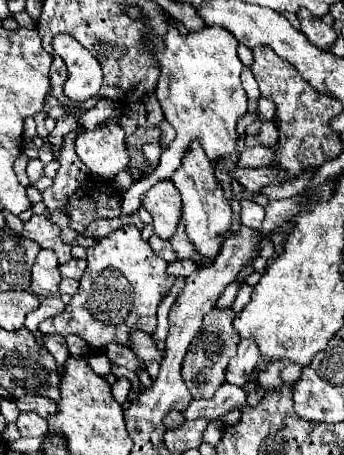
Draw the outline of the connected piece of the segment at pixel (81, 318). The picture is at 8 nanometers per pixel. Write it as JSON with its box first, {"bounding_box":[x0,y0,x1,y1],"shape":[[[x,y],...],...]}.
{"bounding_box":[39,225,175,349],"shape":[[[125,225],[113,231],[109,237],[99,239],[93,247],[87,249],[87,269],[79,281],[79,291],[73,295],[65,311],[53,319],[47,319],[39,325],[41,333],[59,333],[59,335],[79,335],[93,349],[103,349],[109,341],[127,343],[131,329],[141,329],[153,333],[157,325],[157,307],[169,293],[175,277],[167,273],[167,261],[153,253],[149,243],[141,237],[141,231],[133,225]]]}

